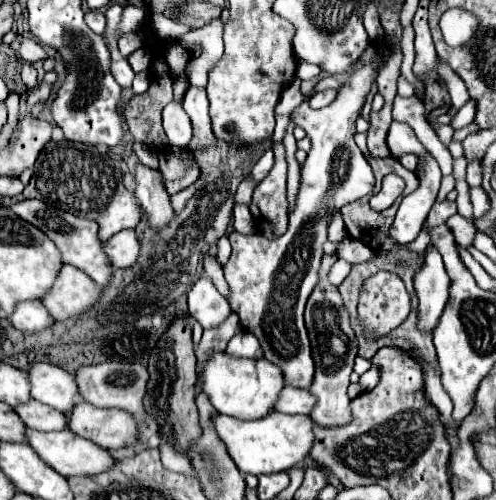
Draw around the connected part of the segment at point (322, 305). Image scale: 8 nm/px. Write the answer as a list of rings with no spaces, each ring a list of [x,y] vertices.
[[[323,255],[321,259],[321,269],[319,269],[319,283],[315,285],[307,307],[305,307],[305,327],[309,331],[311,339],[311,351],[313,351],[313,361],[315,361],[315,377],[309,387],[309,391],[317,397],[317,405],[311,411],[311,419],[319,427],[341,427],[353,421],[353,413],[349,409],[349,375],[353,371],[353,361],[357,357],[357,337],[355,331],[351,329],[351,319],[349,313],[345,313],[341,293],[335,285],[327,281],[327,273],[337,261],[337,255]]]

